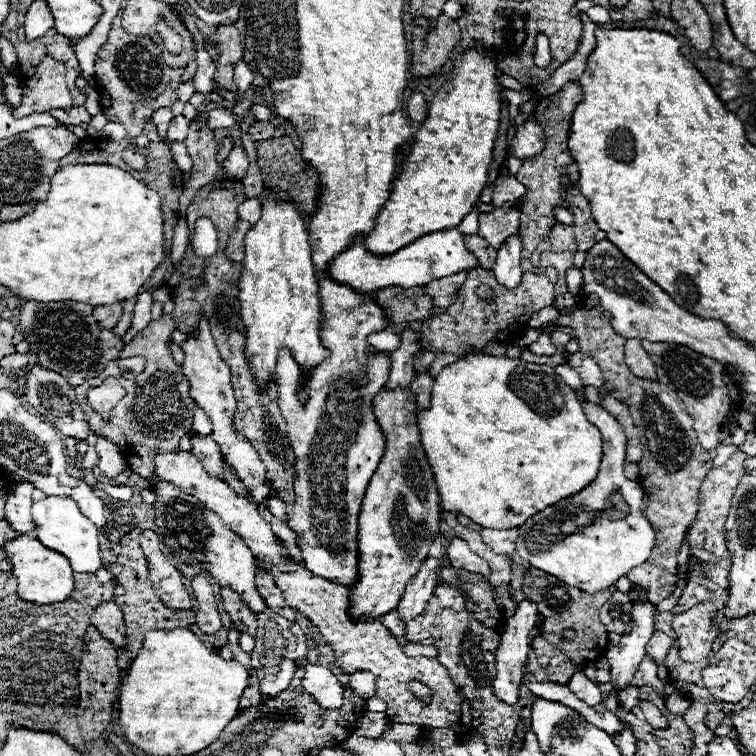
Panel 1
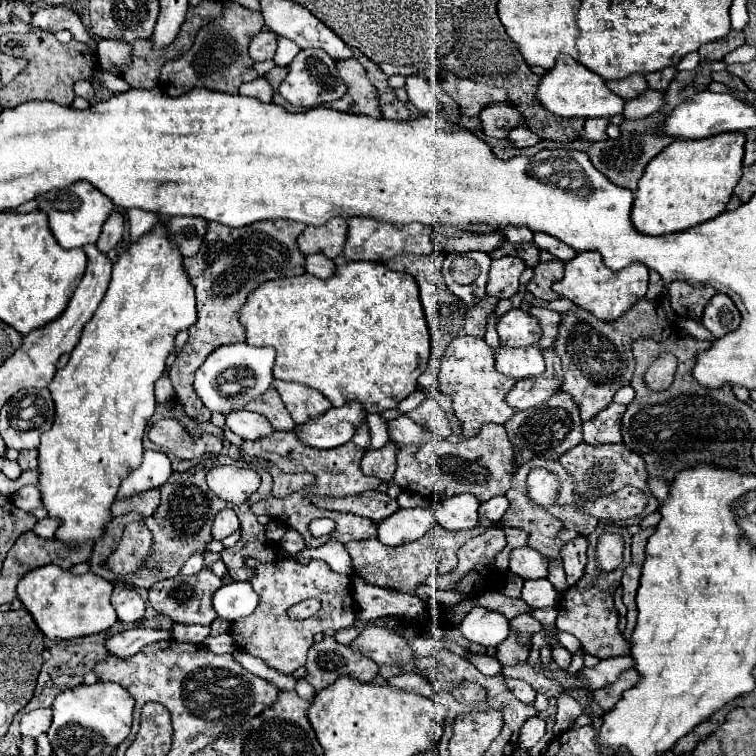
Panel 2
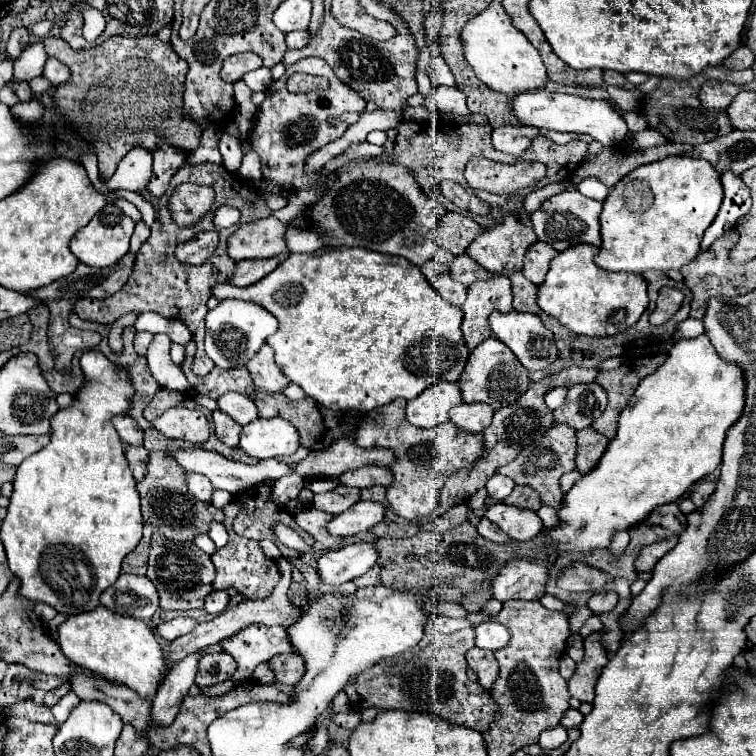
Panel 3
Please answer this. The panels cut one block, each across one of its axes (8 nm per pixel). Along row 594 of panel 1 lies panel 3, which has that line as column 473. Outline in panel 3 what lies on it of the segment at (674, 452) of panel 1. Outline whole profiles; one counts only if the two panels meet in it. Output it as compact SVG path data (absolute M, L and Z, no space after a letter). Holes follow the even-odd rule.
M472 648L472 650L468 650L466 660L468 660L468 666L478 674L480 686L490 690L498 678L498 662L494 658L494 652L482 650L482 648Z

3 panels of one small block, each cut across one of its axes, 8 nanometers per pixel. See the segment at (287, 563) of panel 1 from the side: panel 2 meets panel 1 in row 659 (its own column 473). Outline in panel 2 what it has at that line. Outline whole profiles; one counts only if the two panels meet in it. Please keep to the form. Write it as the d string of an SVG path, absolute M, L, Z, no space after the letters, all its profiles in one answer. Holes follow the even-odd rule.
M460 336L450 342L446 348L446 358L442 358L442 372L440 372L440 392L452 398L454 412L462 422L464 436L476 436L480 426L486 422L504 424L514 410L506 406L504 396L514 386L514 378L506 378L494 366L496 350L486 344L484 338L478 336Z

